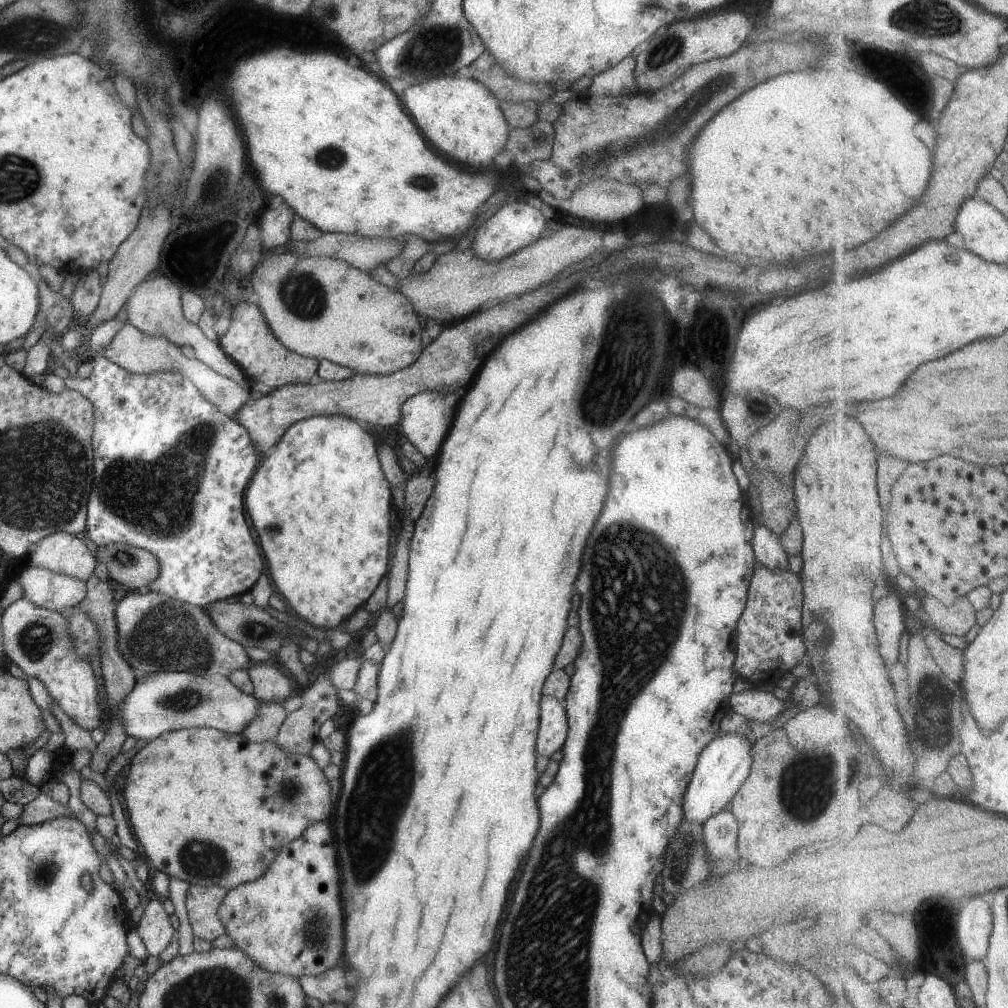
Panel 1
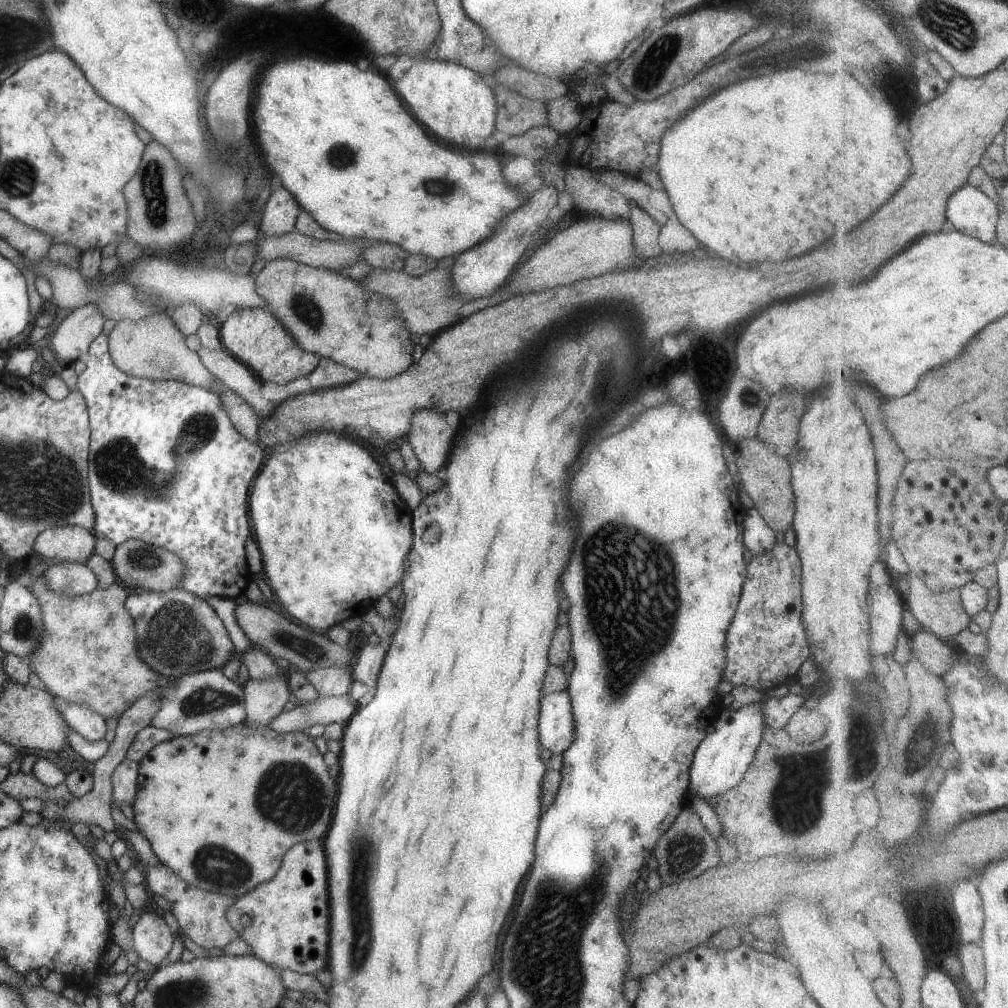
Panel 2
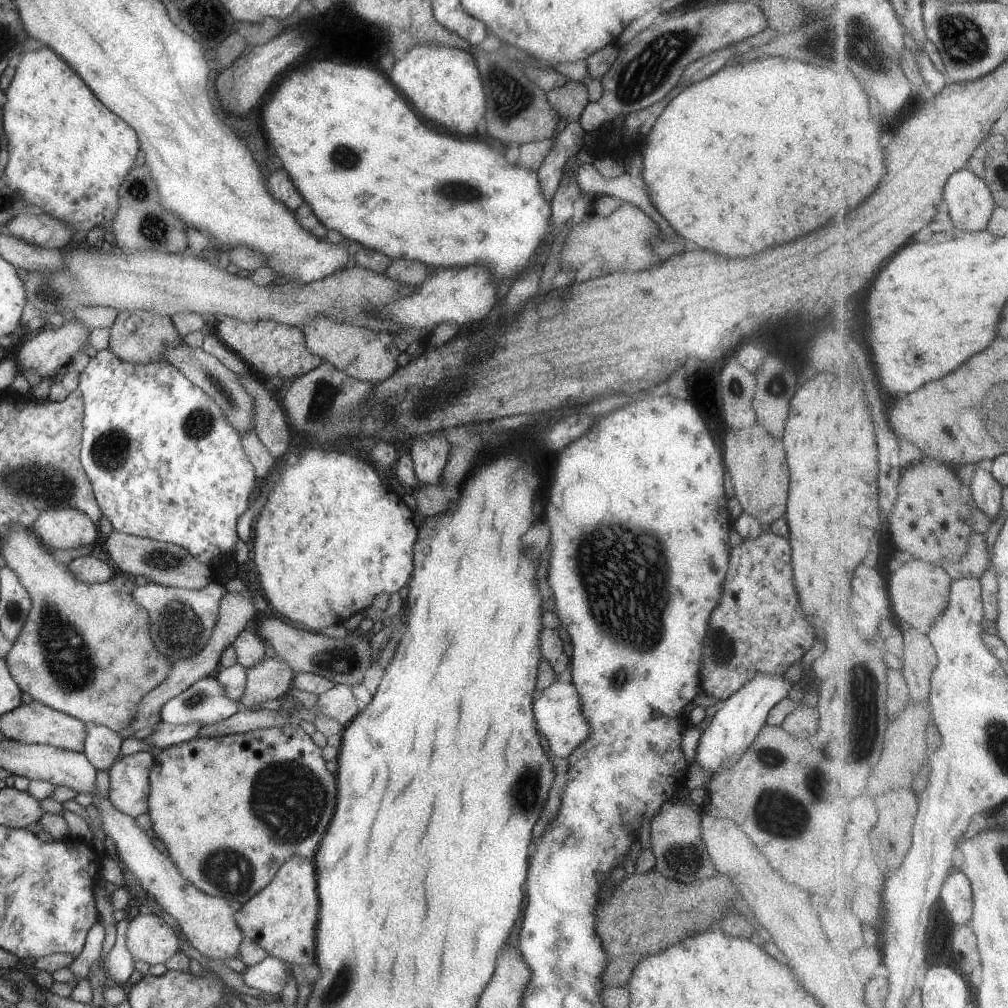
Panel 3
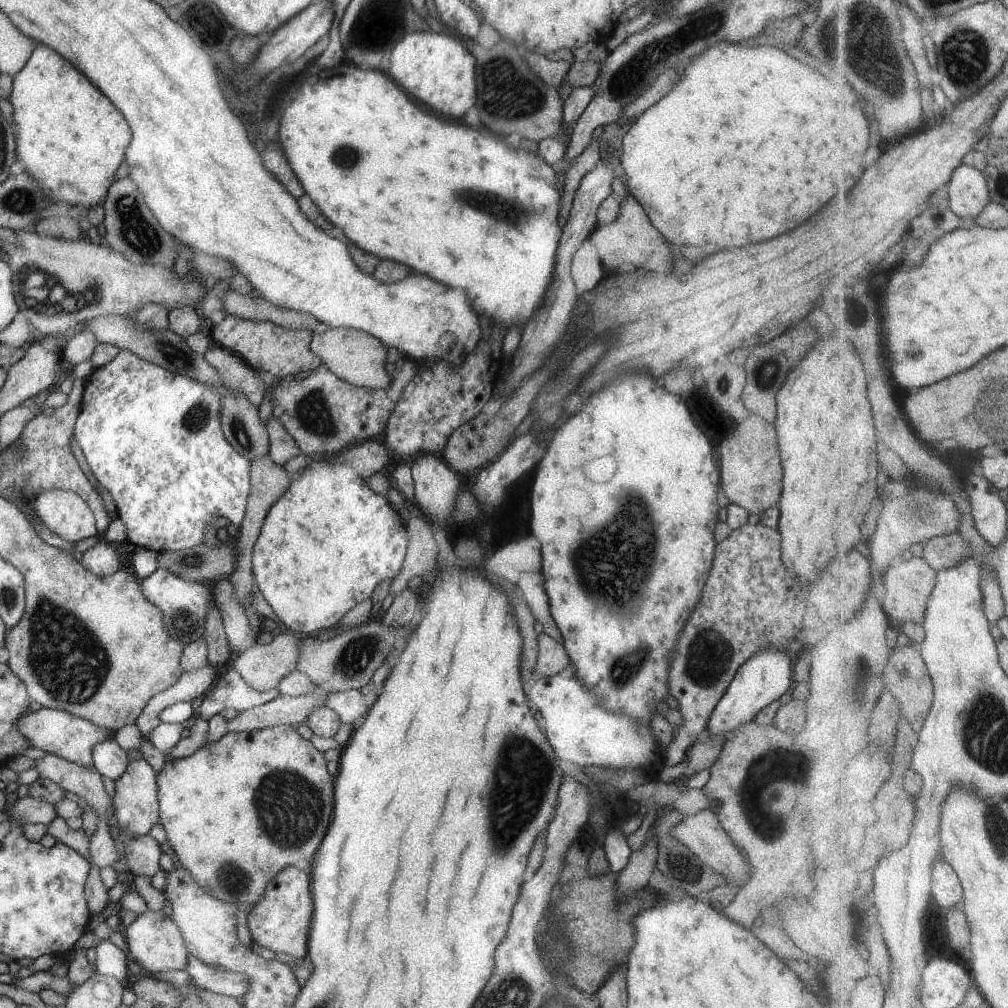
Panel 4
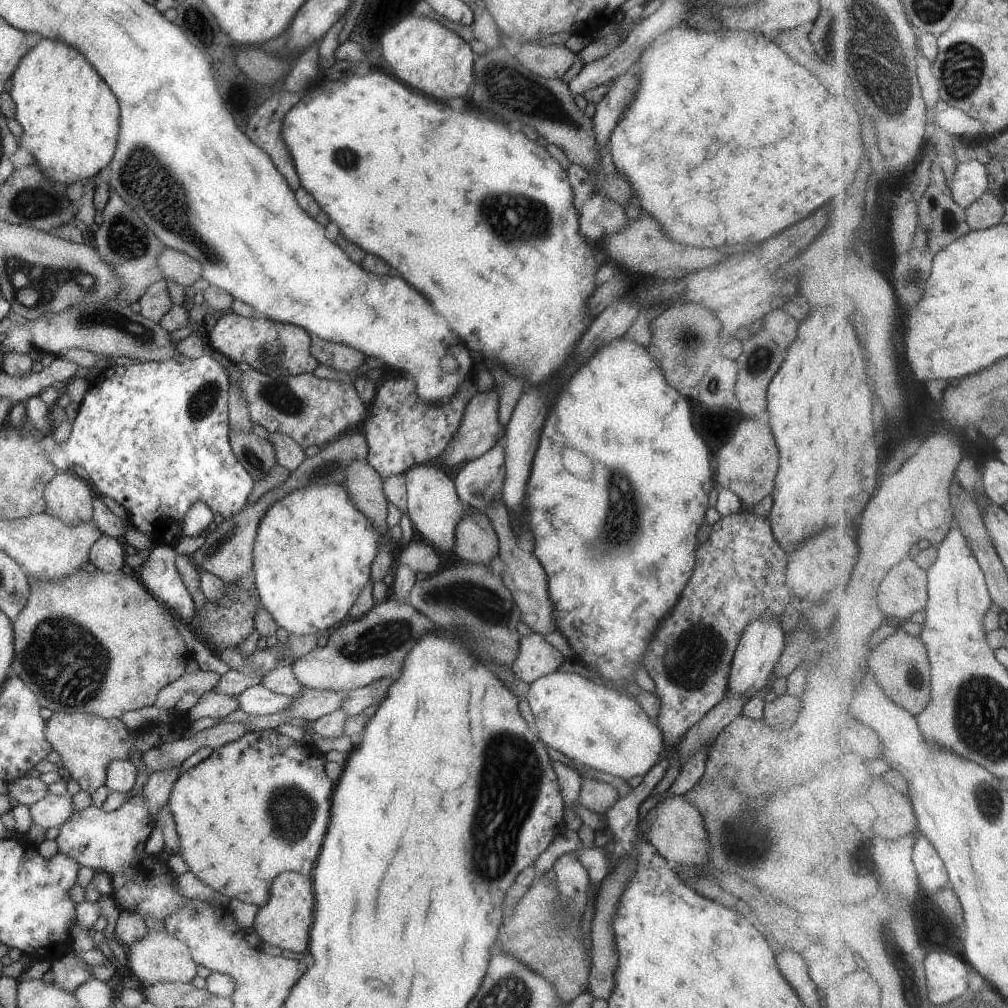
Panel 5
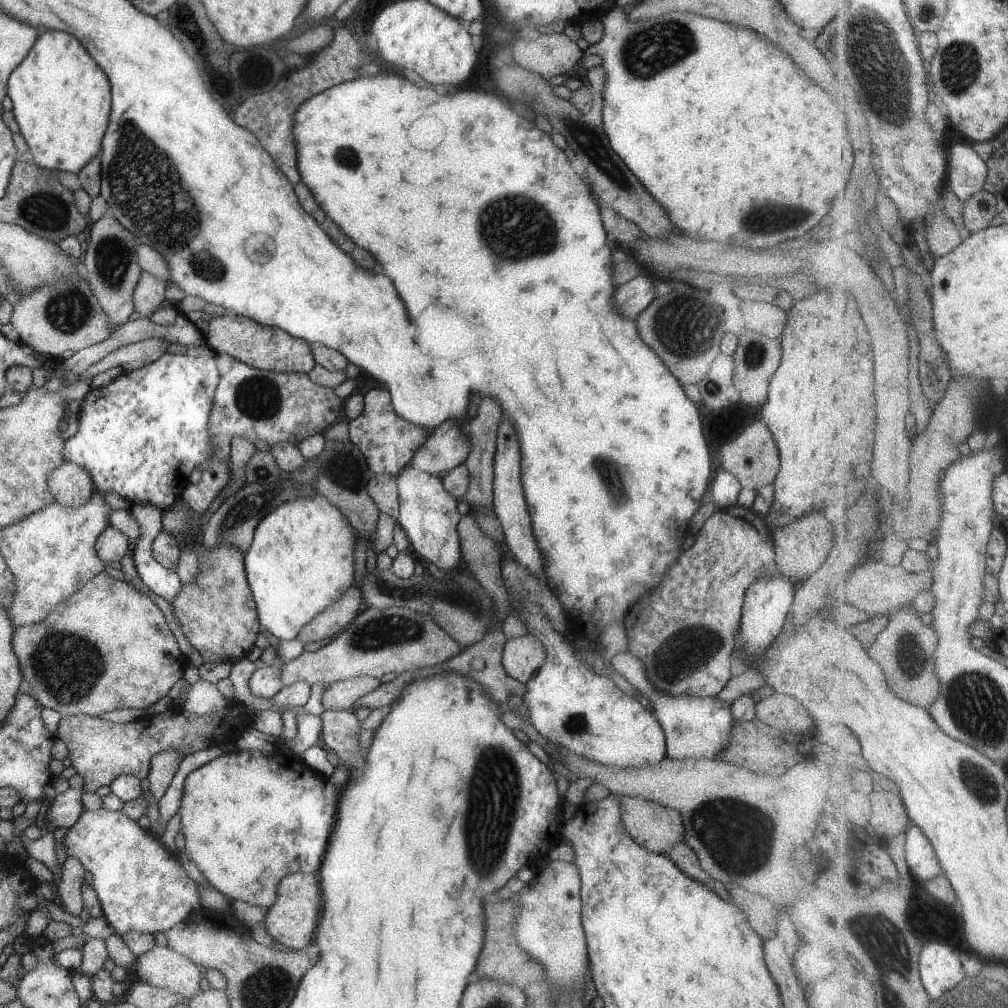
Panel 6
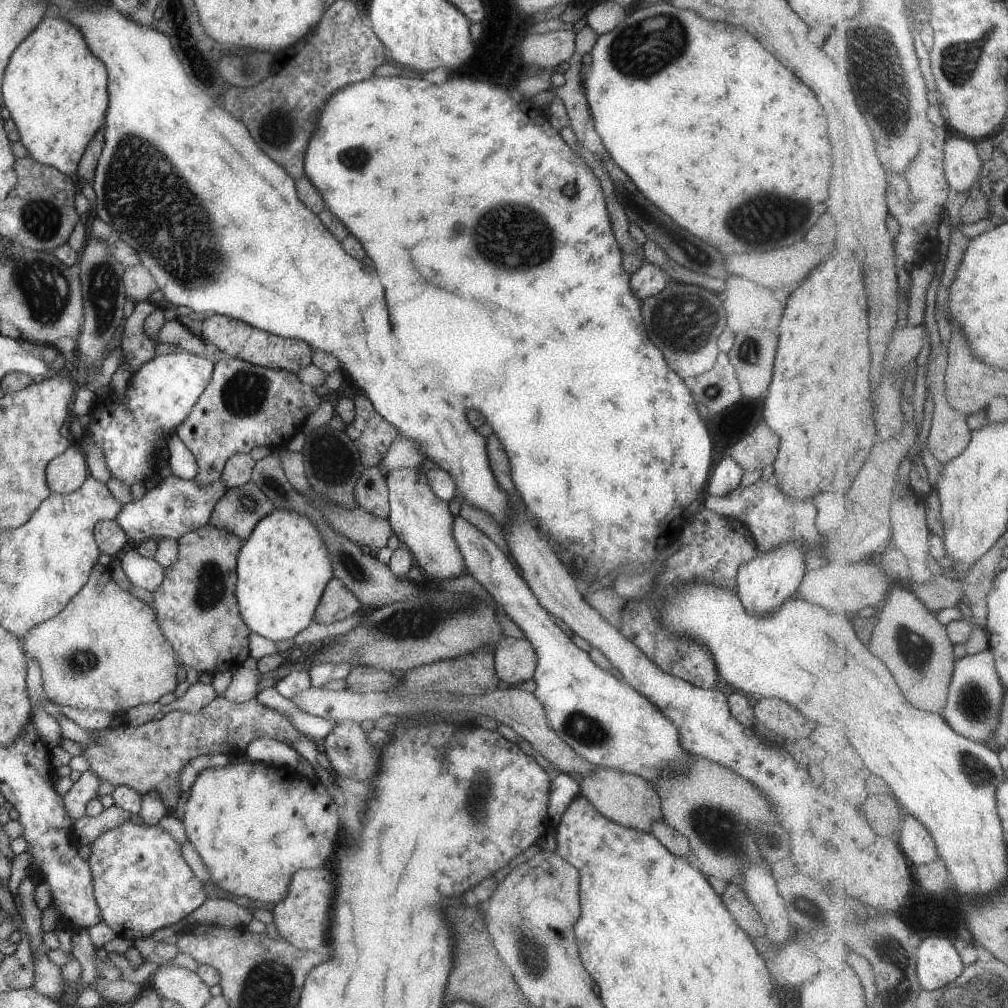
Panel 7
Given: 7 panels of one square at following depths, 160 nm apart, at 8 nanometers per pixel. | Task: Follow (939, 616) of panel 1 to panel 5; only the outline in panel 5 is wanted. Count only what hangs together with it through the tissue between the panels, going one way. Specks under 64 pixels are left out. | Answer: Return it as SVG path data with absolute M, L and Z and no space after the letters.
M905 559L894 566L882 580L878 592L878 605L888 620L898 624L906 622L917 612L924 611L928 605L928 571L924 571L914 559Z

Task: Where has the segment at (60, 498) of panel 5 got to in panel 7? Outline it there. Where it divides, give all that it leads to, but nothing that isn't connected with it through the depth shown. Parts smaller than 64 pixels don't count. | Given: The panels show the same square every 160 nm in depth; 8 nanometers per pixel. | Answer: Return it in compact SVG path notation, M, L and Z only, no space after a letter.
M69 445L45 467L45 480L51 493L66 495L87 478L86 460L79 445Z

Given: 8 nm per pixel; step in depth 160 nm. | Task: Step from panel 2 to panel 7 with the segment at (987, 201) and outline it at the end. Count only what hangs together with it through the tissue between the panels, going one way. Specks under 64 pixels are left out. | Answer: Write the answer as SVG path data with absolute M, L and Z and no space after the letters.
M949 138L946 142L944 162L946 177L953 191L967 192L980 180L985 163L979 158L972 139Z

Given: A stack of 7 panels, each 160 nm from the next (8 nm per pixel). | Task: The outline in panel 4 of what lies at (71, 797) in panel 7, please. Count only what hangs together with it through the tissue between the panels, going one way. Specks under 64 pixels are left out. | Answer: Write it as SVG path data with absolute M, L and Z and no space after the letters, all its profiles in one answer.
M29 794L19 797L11 804L5 804L1 812L7 814L10 820L19 826L37 823L49 824L56 817L52 804L33 798Z

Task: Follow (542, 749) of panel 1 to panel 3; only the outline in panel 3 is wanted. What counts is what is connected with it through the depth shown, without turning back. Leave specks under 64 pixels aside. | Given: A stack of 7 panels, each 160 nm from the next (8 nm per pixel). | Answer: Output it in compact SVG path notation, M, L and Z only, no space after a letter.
M553 681L543 692L533 701L533 716L535 716L535 726L541 730L549 746L549 755L566 757L577 746L588 733L588 722L581 714L578 692L575 690L572 681Z

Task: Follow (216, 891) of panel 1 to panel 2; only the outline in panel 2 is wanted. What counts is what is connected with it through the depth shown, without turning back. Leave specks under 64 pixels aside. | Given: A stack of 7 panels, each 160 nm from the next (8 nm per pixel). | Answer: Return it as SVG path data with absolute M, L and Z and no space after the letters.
M138 863L141 868L146 890L151 890L153 895L163 896L169 902L170 913L173 914L180 932L188 936L201 948L223 948L228 942L238 938L238 934L232 929L225 916L225 909L234 901L231 897L204 891L187 884L179 878L171 869L161 864L148 867Z

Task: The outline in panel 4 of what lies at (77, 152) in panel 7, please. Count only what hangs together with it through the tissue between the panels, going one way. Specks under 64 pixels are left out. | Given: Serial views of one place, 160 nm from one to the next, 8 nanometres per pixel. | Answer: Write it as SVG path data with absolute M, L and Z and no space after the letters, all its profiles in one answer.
M41 43L36 44L24 65L12 76L8 101L17 128L15 154L25 164L25 172L38 182L45 197L53 202L76 206L79 218L86 218L88 210L105 200L107 189L116 181L115 170L124 160L125 149L131 140L131 131L124 116L70 62Z

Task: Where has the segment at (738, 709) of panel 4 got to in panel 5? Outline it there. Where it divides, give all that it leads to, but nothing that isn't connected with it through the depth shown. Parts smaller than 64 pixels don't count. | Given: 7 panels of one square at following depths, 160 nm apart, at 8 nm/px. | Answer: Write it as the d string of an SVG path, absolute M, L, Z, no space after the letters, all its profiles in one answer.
M768 614L755 616L756 619L748 622L746 628L742 630L730 662L725 696L761 695L769 689L771 671L783 650L783 632L779 628L780 622Z

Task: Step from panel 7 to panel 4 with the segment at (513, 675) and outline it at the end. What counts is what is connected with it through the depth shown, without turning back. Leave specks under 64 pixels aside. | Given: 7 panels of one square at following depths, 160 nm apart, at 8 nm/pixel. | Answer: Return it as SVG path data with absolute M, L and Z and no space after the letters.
M539 633L536 641L538 653L534 666L534 680L556 675L570 662L564 646L554 638Z

